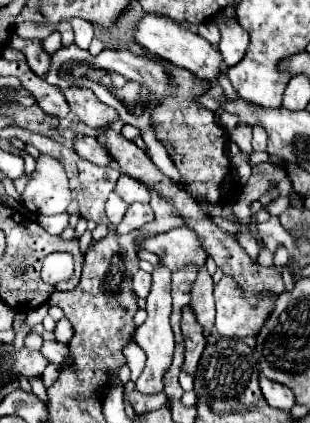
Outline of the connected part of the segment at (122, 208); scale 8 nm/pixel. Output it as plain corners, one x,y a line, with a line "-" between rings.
111,193
109,201
107,201
107,217
109,217
109,221
113,225
119,225
121,219
123,219
123,215
125,215
125,211
127,211
127,203
119,195

